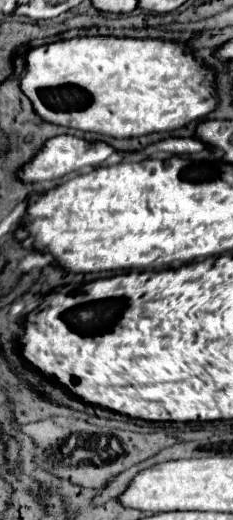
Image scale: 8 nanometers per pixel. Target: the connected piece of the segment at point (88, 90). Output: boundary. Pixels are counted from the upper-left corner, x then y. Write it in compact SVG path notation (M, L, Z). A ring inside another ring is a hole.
M76 37L30 49L26 55L26 73L20 89L30 97L32 109L42 121L72 127L88 133L110 137L142 137L156 131L174 131L190 121L206 117L216 107L212 89L212 71L196 61L184 43L160 39L128 39L128 37Z

